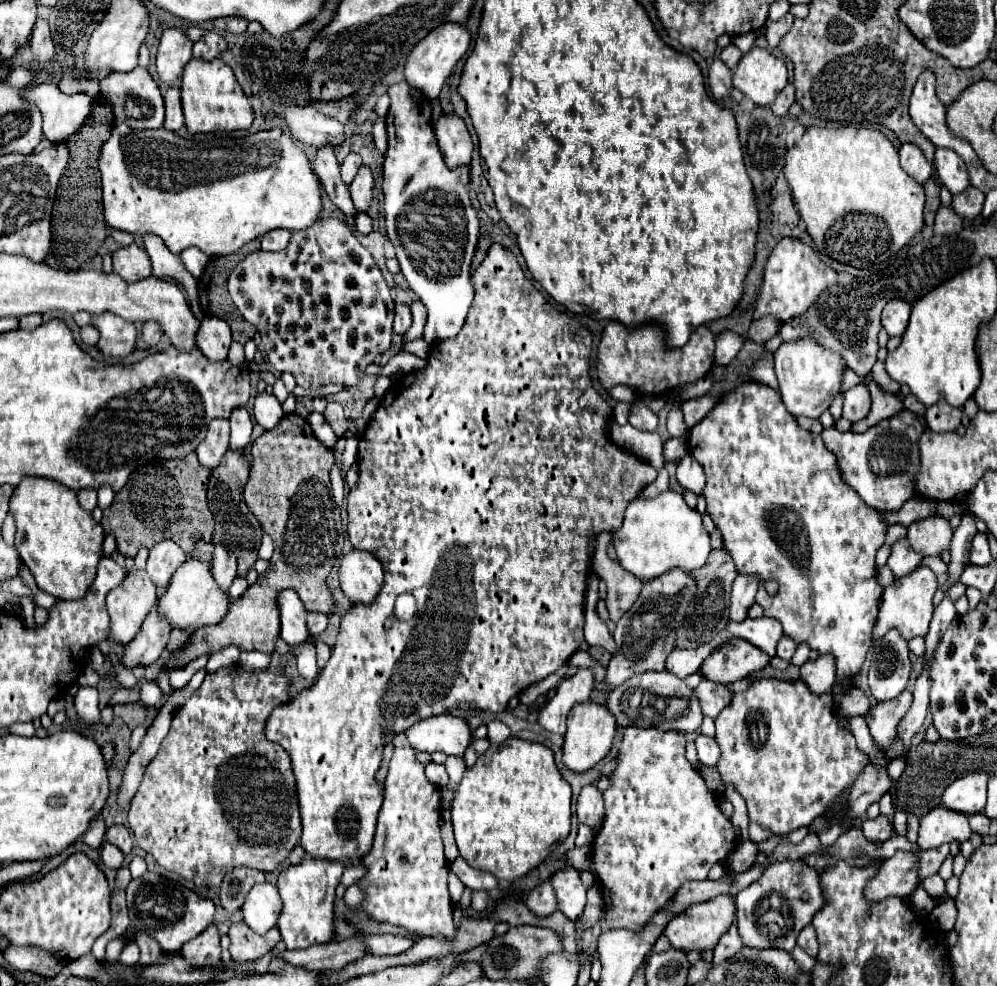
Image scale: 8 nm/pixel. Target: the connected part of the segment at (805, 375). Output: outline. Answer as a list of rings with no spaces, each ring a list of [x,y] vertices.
[[[801,339],[783,343],[773,357],[775,357],[775,375],[779,379],[781,399],[791,415],[819,417],[825,409],[829,409],[833,393],[841,391],[839,383],[841,383],[841,371],[845,367],[845,361],[837,353],[823,349],[811,339]]]

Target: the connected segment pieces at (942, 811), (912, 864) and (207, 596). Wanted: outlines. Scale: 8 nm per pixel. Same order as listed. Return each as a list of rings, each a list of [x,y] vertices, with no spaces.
[[[937,807],[921,819],[917,845],[921,845],[923,849],[931,849],[943,843],[951,843],[955,839],[965,841],[969,839],[969,835],[971,829],[965,813],[957,813],[947,807]]]
[[[915,845],[915,851],[897,851],[891,859],[887,859],[881,873],[877,873],[877,877],[869,883],[869,889],[865,889],[869,899],[881,901],[889,895],[909,897],[909,893],[919,885],[921,853],[923,849]]]
[[[197,559],[185,561],[173,573],[165,595],[157,603],[159,617],[163,617],[169,623],[169,627],[173,627],[173,629],[215,625],[225,615],[225,609],[229,609],[229,595],[225,591],[217,589],[217,585],[211,577],[211,569]]]

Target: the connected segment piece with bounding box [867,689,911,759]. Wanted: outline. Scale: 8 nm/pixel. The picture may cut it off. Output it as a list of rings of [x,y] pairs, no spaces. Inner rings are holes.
[[[905,689],[899,697],[879,703],[867,713],[867,725],[873,739],[887,751],[891,759],[895,759],[897,753],[901,753],[901,741],[897,741],[895,729],[901,717],[909,711],[909,705],[911,705],[911,691]]]

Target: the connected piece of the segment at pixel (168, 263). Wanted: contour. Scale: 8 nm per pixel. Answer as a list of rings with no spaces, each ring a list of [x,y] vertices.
[[[143,235],[141,237],[141,245],[143,249],[147,251],[149,259],[151,259],[151,275],[153,277],[171,277],[175,279],[177,283],[181,283],[185,289],[187,289],[187,295],[189,295],[189,303],[191,303],[191,309],[197,317],[205,317],[201,305],[199,305],[199,295],[197,295],[197,281],[195,277],[185,269],[185,265],[181,263],[181,259],[177,255],[173,255],[167,245],[157,237],[157,235]]]

